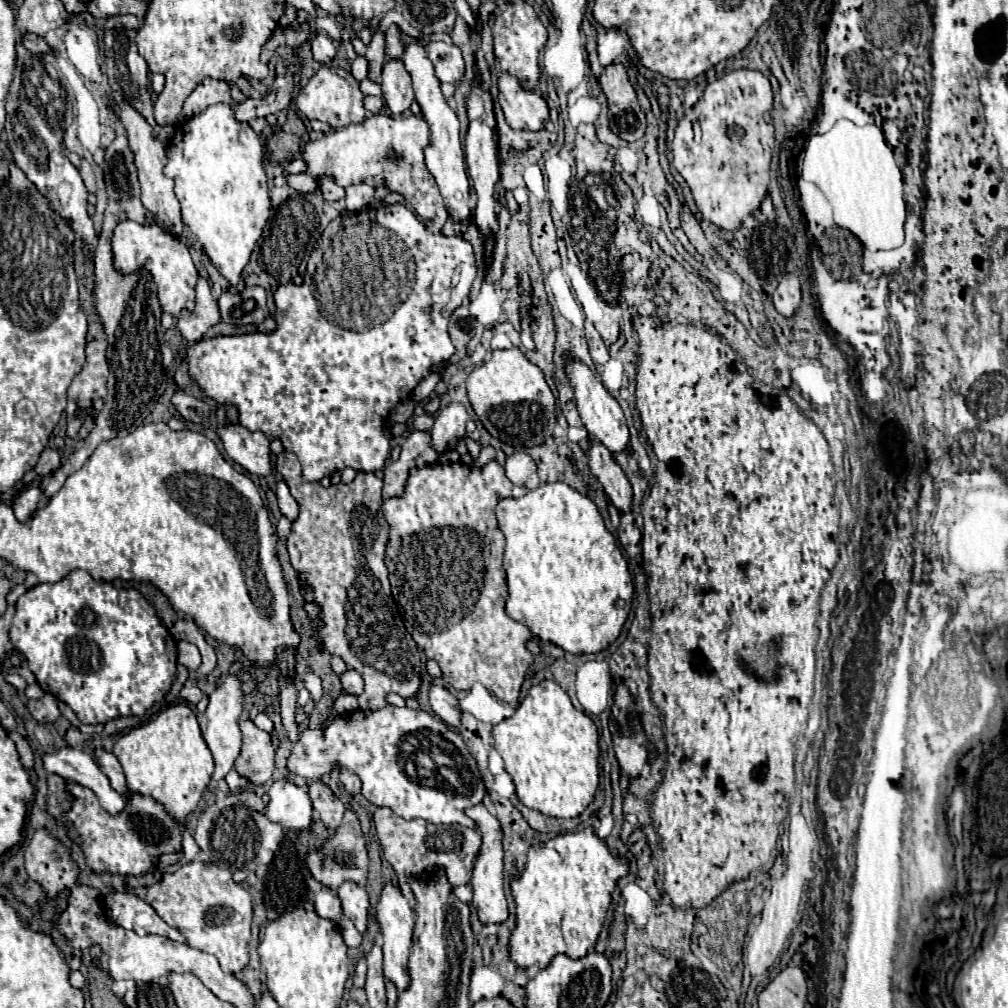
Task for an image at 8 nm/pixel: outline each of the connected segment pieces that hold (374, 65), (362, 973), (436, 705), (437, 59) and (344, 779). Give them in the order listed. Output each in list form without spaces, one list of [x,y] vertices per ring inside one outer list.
[[[382,33],[372,35],[372,43],[368,45],[368,51],[364,57],[368,59],[368,79],[380,81],[382,67],[384,67],[384,35]]]
[[[362,957],[358,963],[356,963],[356,971],[354,971],[354,979],[352,979],[352,983],[354,983],[354,987],[364,987],[364,981],[366,981],[366,959]]]
[[[432,685],[428,691],[428,699],[430,699],[430,707],[432,711],[450,727],[456,727],[460,723],[460,707],[458,707],[458,699],[446,689],[446,687],[438,687]]]
[[[446,41],[428,43],[428,55],[436,67],[436,77],[442,83],[456,83],[464,75],[464,59],[456,45]]]
[[[342,771],[340,773],[340,783],[344,785],[344,791],[348,795],[358,795],[360,793],[360,779],[354,775],[354,773],[348,773],[348,771]]]

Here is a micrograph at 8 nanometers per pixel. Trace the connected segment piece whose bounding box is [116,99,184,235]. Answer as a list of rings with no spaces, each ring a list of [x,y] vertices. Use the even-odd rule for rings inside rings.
[[[118,99],[116,101],[116,111],[118,111],[118,117],[126,129],[126,137],[128,137],[128,145],[134,153],[134,163],[136,163],[136,169],[138,169],[138,179],[140,179],[140,187],[142,187],[142,203],[144,207],[154,215],[156,223],[160,227],[164,227],[166,231],[170,231],[172,235],[180,235],[184,225],[182,225],[182,219],[180,219],[180,203],[174,195],[174,183],[172,179],[168,179],[164,175],[164,163],[166,163],[166,141],[162,141],[154,127],[150,127],[146,123],[146,119],[130,105],[126,103],[124,99]]]

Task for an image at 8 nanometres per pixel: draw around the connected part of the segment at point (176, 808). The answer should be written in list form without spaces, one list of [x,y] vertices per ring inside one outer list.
[[[184,703],[168,707],[150,723],[122,735],[114,745],[114,755],[118,757],[124,769],[128,789],[140,795],[154,797],[166,807],[166,811],[174,819],[178,819],[184,839],[182,841],[184,859],[162,871],[162,873],[174,873],[178,867],[190,863],[200,853],[200,847],[196,845],[194,837],[190,837],[190,831],[186,829],[184,823],[186,815],[198,807],[214,771],[214,759],[202,737],[196,713]]]

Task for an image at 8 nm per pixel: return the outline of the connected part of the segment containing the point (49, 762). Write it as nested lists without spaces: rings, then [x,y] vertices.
[[[66,745],[66,747],[44,753],[42,761],[44,761],[44,769],[48,773],[56,773],[64,779],[76,781],[76,783],[92,789],[98,795],[100,805],[108,813],[120,813],[124,809],[126,799],[110,787],[108,779],[102,775],[98,765],[94,763],[94,757],[88,755],[86,751]]]

